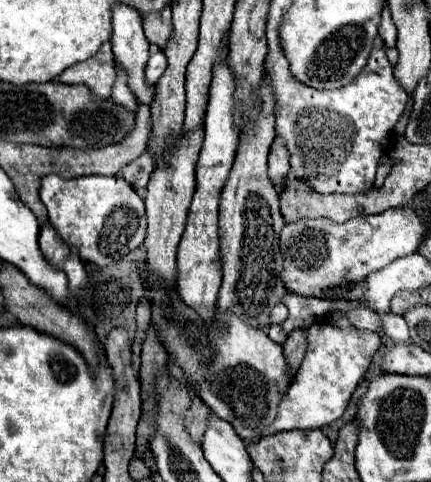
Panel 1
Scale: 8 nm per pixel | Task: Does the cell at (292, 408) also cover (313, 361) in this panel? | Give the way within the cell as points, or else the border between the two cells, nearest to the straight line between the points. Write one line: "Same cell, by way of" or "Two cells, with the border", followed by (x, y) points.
Same cell, by way of (304, 387)

